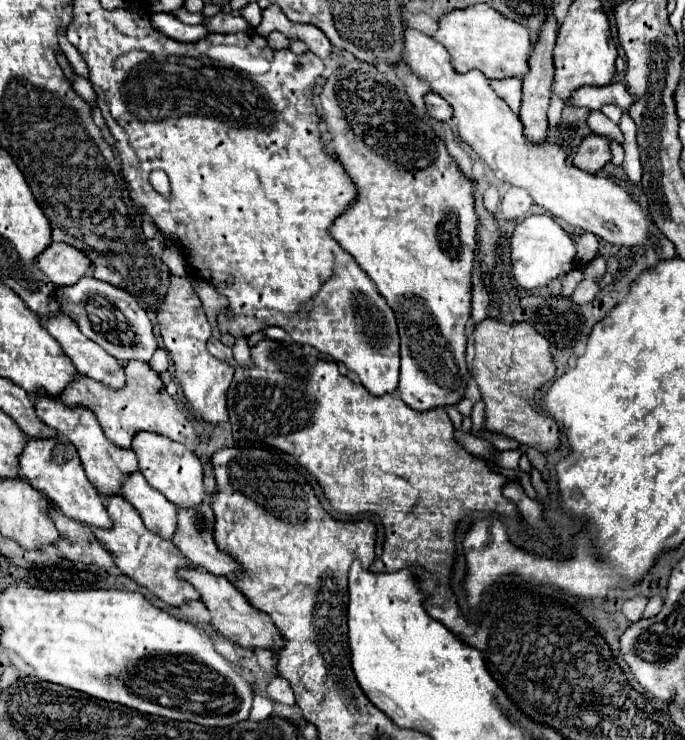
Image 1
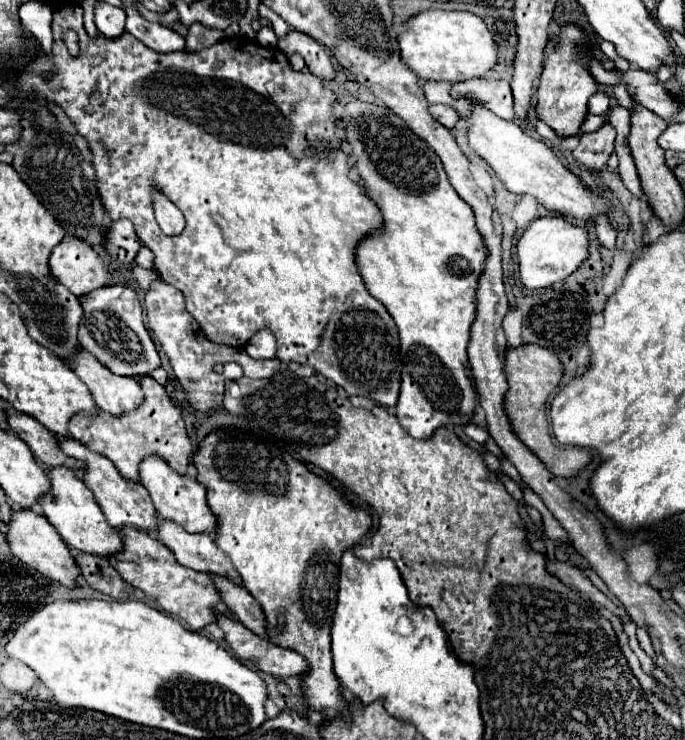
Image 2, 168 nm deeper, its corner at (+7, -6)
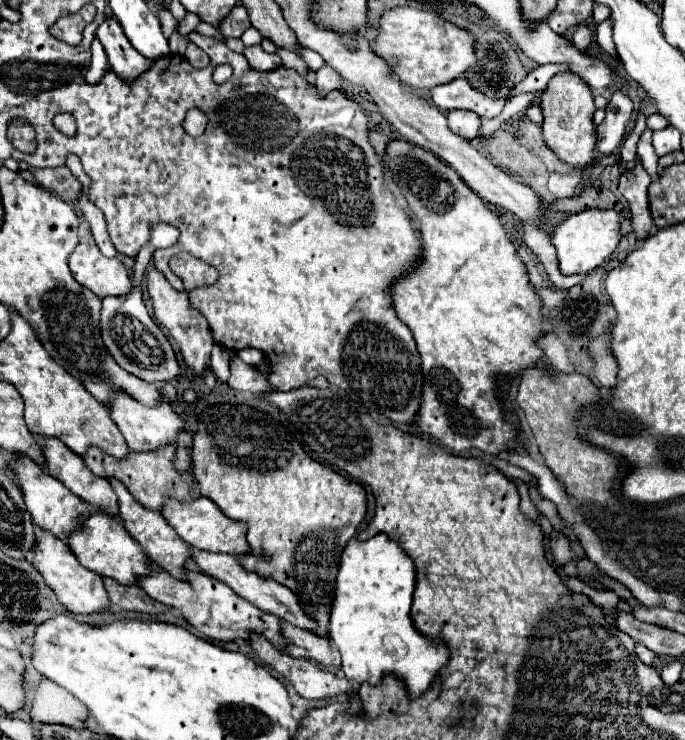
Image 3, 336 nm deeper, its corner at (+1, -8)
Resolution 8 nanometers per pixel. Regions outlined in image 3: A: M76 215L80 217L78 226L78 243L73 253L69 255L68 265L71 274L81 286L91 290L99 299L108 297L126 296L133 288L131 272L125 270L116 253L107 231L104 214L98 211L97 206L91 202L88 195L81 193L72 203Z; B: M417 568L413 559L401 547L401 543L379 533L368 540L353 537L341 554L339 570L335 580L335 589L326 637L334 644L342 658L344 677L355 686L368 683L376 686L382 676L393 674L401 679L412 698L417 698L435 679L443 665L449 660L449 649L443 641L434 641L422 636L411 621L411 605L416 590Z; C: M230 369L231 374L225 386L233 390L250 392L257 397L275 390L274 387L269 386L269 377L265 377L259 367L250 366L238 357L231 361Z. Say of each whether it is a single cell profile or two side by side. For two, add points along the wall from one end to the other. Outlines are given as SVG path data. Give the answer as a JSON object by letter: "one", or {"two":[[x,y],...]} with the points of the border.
{"A":{"two":[[76,209],[88,224],[90,234],[98,249],[106,257],[117,257]]},"B":"one","C":"one"}

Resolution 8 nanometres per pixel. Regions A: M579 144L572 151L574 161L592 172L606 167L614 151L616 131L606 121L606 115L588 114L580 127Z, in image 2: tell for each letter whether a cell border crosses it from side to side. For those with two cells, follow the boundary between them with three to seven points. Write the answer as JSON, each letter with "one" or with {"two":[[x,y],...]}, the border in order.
{"A":{"two":[[606,121],[595,130],[579,134]]}}

